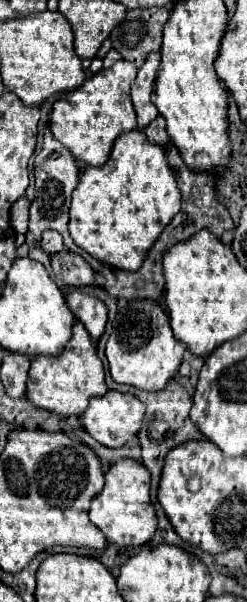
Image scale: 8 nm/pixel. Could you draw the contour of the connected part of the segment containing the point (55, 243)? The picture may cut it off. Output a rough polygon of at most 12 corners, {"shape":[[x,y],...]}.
{"shape":[[44,230],[40,246],[46,254],[64,250],[56,230]]}

